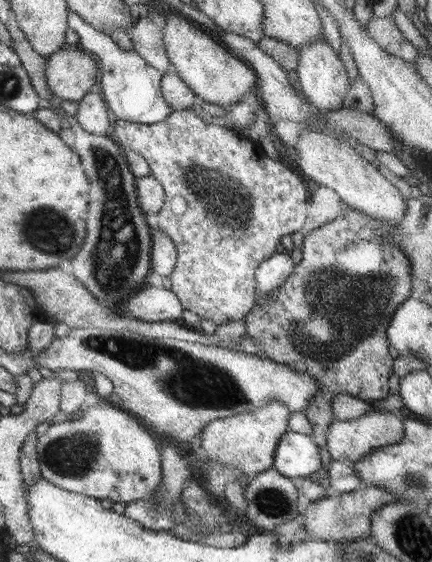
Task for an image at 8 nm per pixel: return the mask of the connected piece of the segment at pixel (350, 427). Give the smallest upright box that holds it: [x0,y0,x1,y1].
[326,410,404,464]

